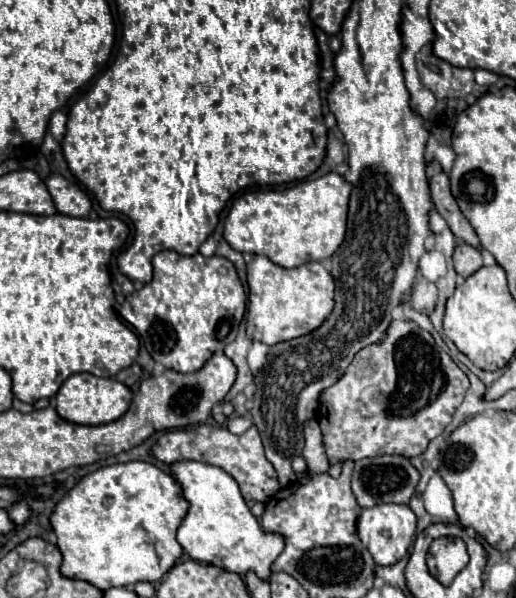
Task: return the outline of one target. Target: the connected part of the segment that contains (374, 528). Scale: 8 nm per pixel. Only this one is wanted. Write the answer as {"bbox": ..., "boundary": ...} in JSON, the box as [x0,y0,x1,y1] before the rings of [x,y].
{"bbox":[358,504,416,566],"boundary":[[[378,504],[374,508],[362,510],[358,518],[358,538],[370,550],[372,558],[380,566],[396,564],[408,554],[410,544],[416,536],[416,514],[406,504]]]}

